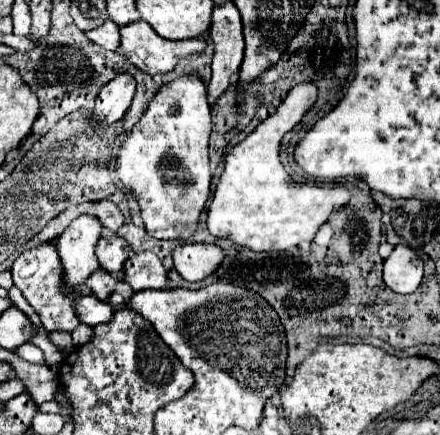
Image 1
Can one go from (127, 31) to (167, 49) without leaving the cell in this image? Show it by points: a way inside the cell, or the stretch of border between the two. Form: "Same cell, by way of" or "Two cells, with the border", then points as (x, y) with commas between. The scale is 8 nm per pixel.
Same cell, by way of (142, 43)

